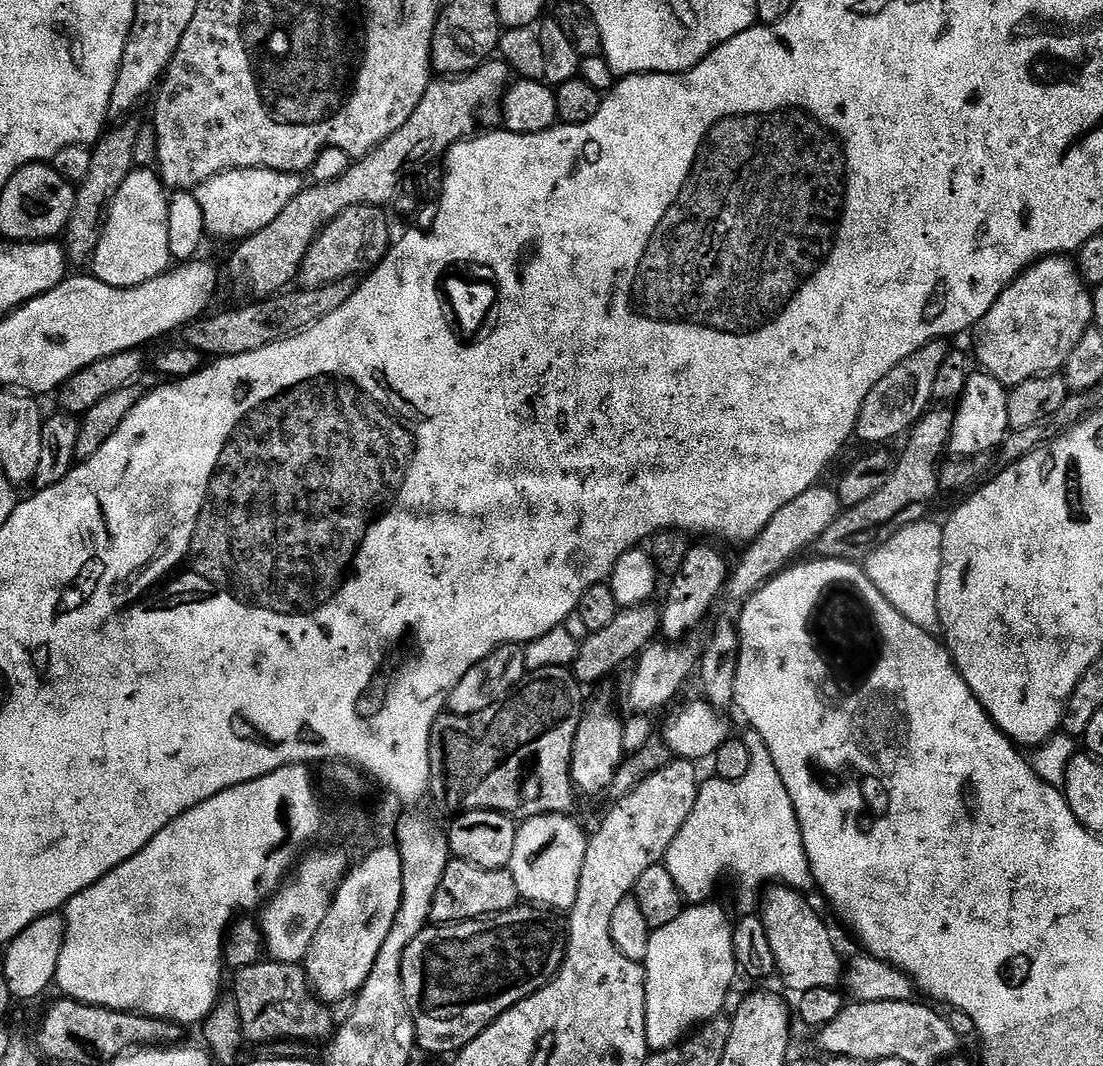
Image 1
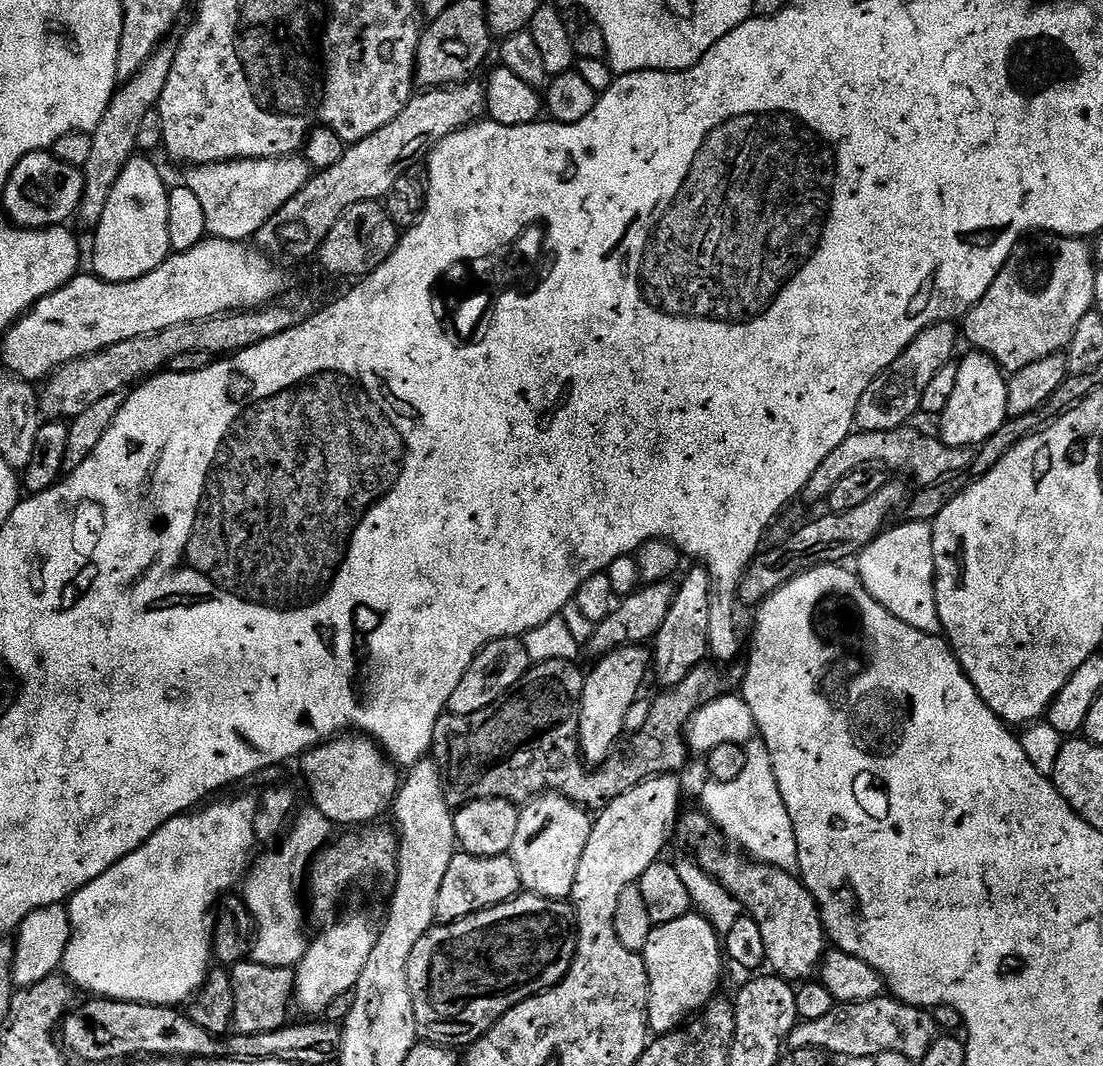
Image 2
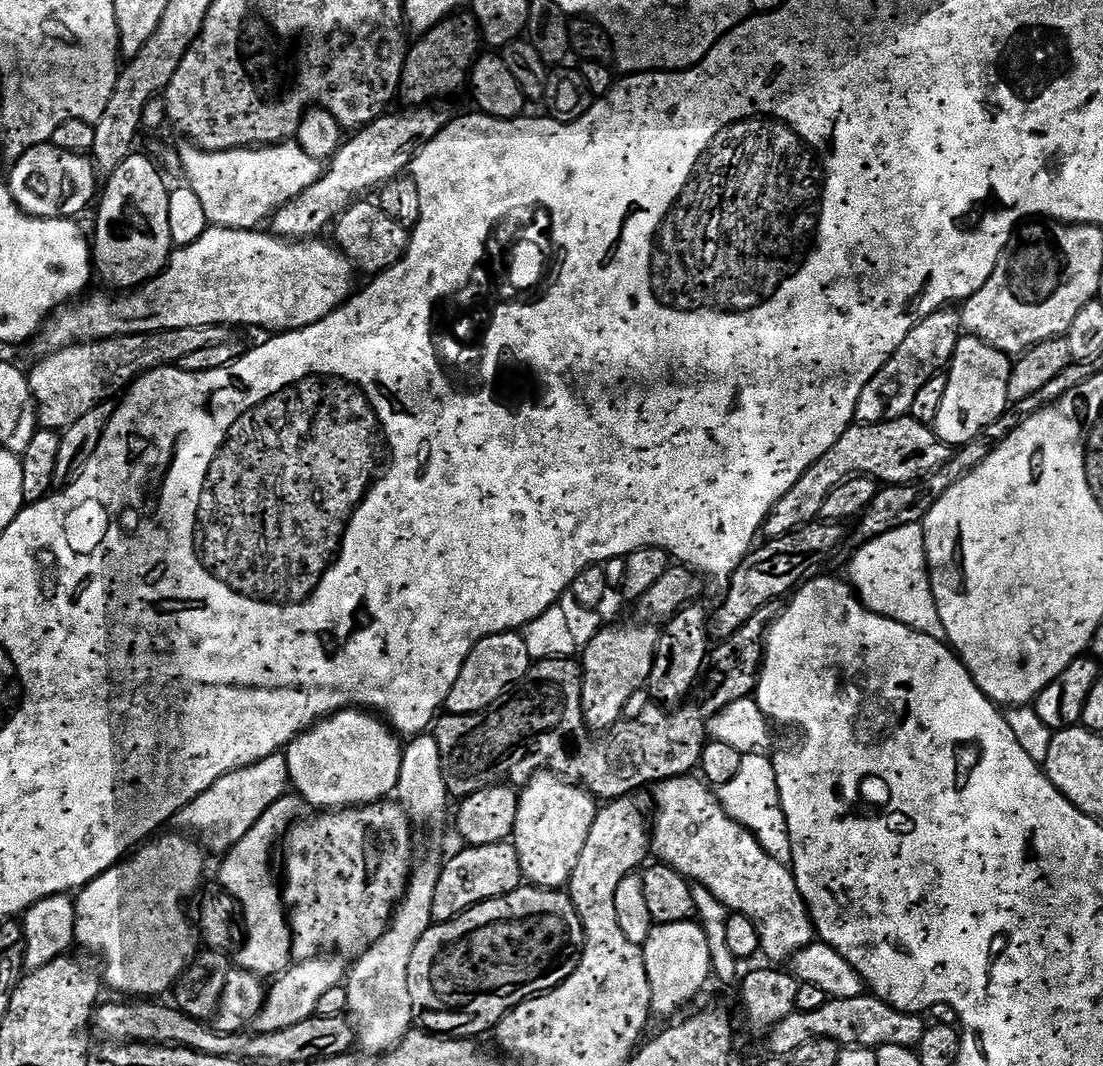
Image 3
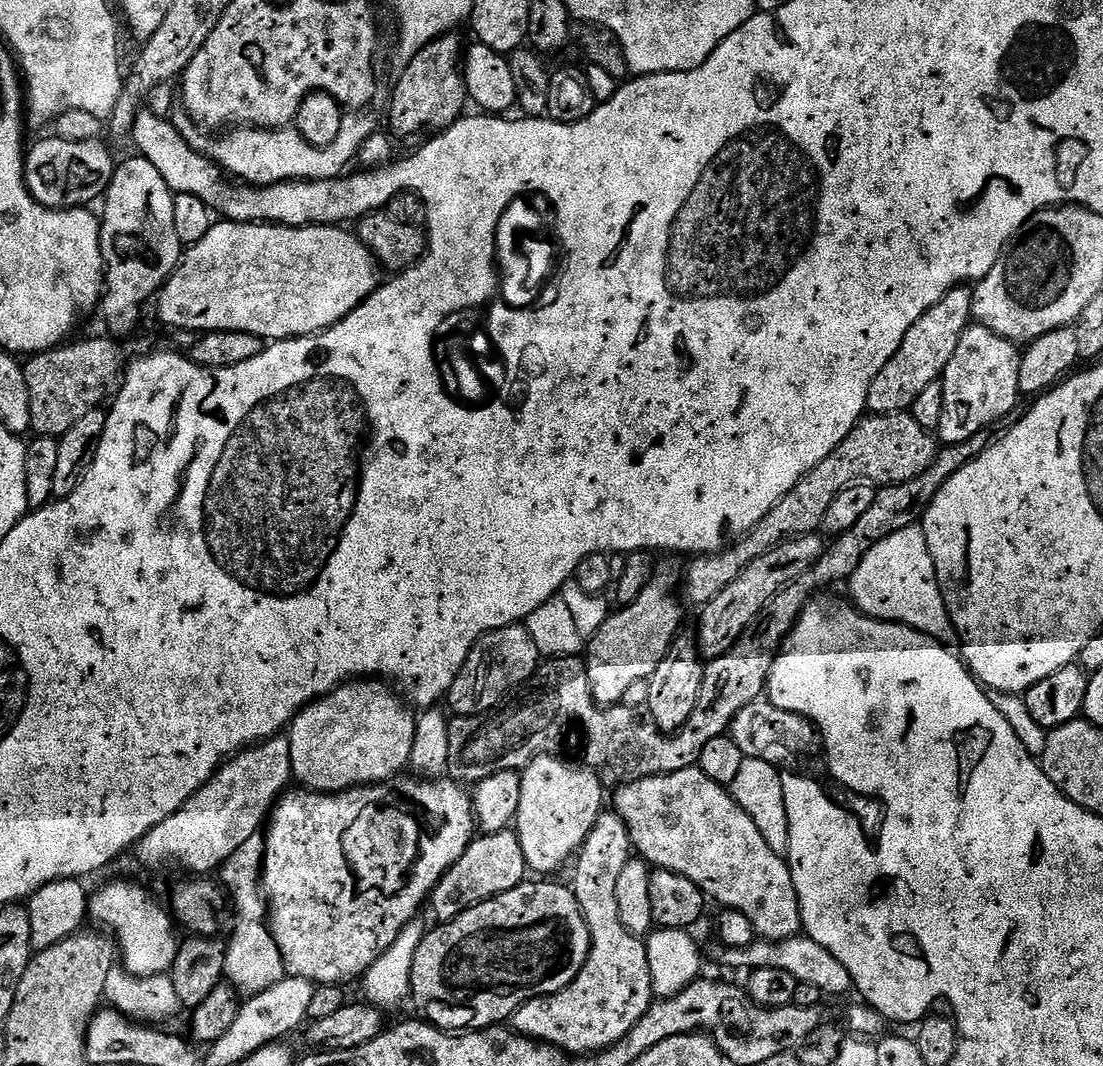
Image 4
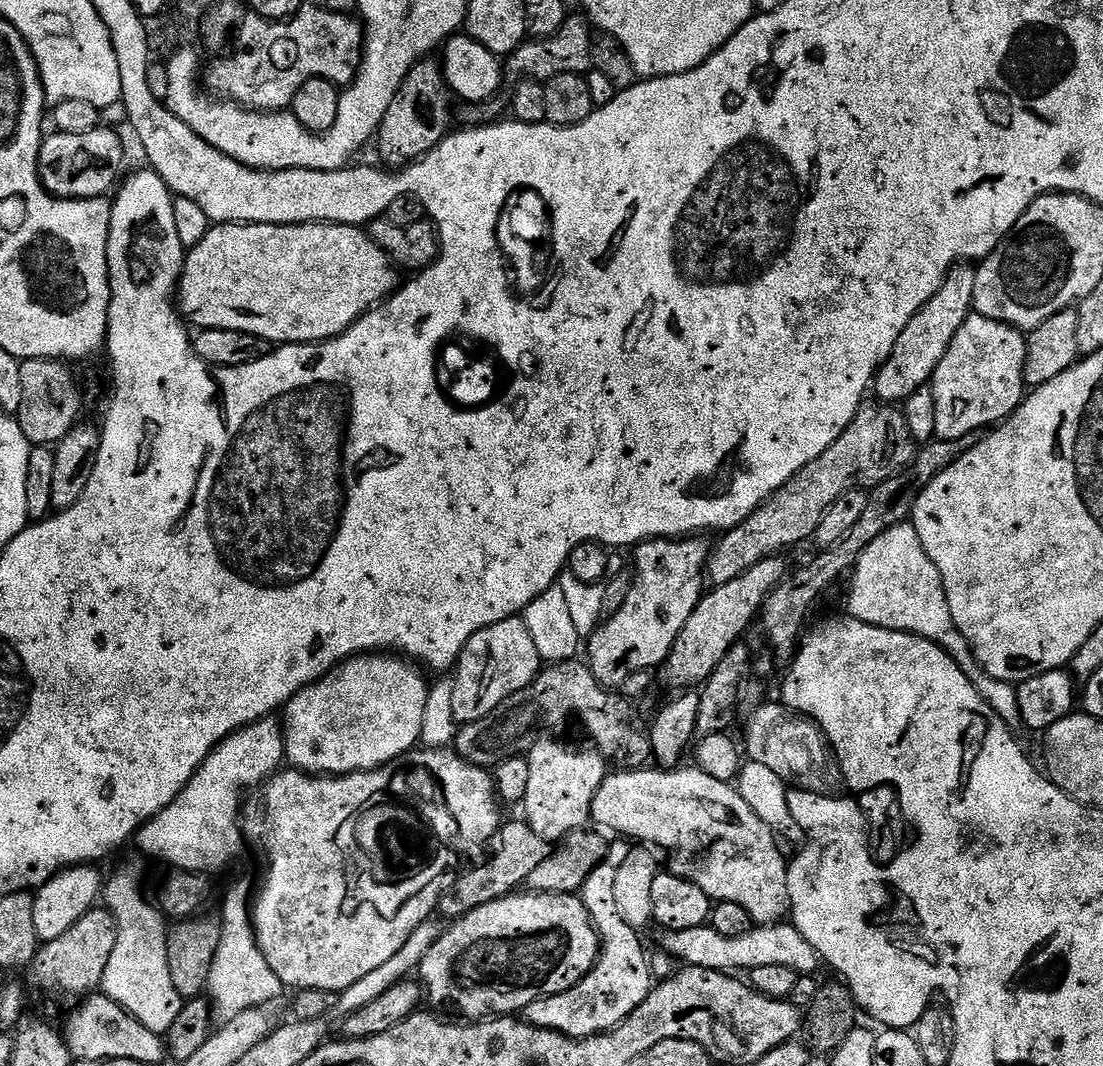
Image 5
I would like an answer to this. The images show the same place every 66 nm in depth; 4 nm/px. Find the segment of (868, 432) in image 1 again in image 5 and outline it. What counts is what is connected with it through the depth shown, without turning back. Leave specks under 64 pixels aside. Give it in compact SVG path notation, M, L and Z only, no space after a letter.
M957 262L946 274L942 286L938 286L938 294L910 318L910 326L898 334L898 342L894 342L894 350L890 358L880 365L880 371L874 377L874 392L881 401L903 402L914 394L914 390L925 387L931 381L938 362L942 362L942 354L950 350L950 342L954 342L954 334L962 330L966 318L973 315L974 278L976 268L968 262Z

